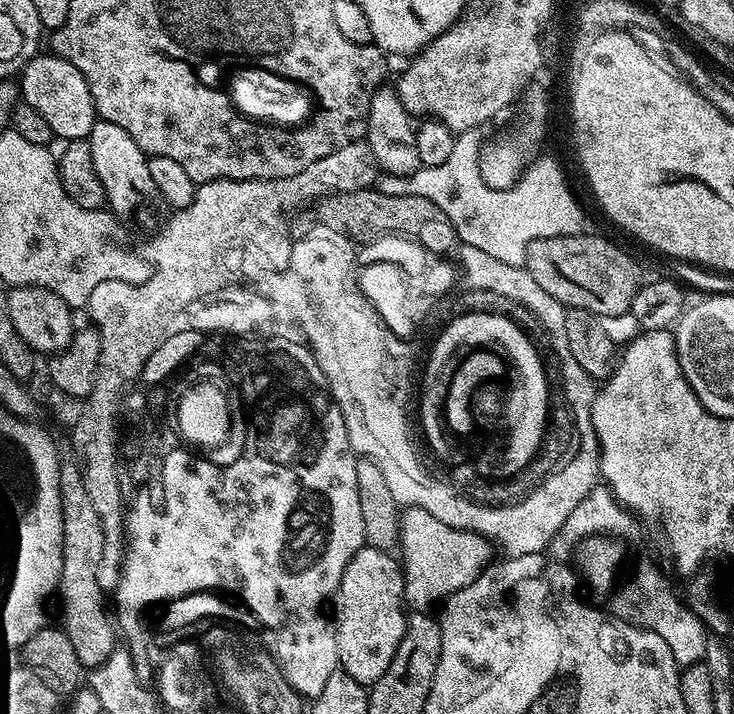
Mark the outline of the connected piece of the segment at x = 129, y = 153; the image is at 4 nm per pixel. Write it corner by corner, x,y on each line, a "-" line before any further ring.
97,119
92,125
87,142
90,146
90,158
94,158
98,182
102,182
104,199
113,217
121,221
129,220
140,228
155,229
156,204
161,203
160,191
158,186
154,186
154,178
150,175
149,157
144,155
138,142
134,142
134,138
130,138
130,134
122,130
122,126
114,126
114,122
101,119

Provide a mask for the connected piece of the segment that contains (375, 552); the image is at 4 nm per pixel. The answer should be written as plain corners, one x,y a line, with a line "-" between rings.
365,546
356,551
334,593
335,604
334,623
340,668
350,674
354,682
370,686
378,682
378,678
386,674
390,662
394,662
398,642
402,642
408,625
404,578
397,557
382,548

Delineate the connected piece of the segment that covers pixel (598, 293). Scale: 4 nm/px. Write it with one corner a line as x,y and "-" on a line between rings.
584,235
542,237
530,242
525,252
528,273
565,309
581,308
597,318
625,315
642,283
639,266
606,237

